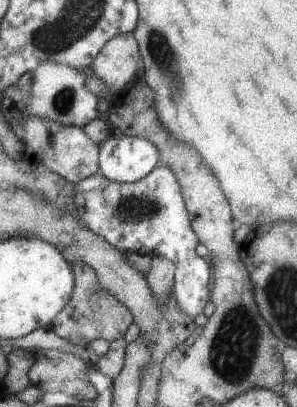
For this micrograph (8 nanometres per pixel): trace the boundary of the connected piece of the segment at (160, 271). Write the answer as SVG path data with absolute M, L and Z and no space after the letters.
M155 255L151 268L146 274L146 284L150 285L156 302L165 305L174 285L174 262L164 256Z

